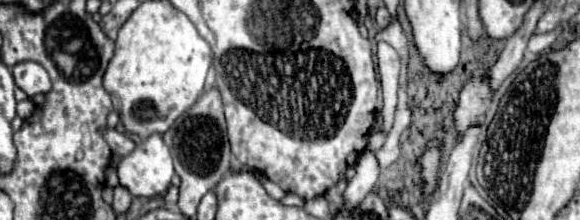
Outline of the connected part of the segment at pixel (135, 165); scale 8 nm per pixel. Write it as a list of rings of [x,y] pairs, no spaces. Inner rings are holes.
[[[153,134],[141,140],[131,154],[121,158],[119,182],[133,196],[163,196],[175,174],[171,152],[165,146],[161,134]]]

